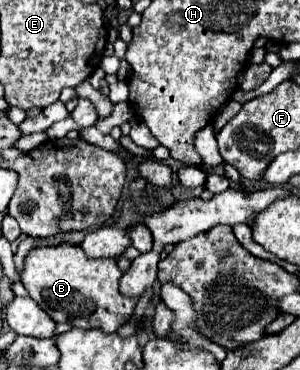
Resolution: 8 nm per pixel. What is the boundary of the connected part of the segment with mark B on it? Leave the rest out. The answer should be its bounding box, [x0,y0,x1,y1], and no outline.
[23,242,135,334]

